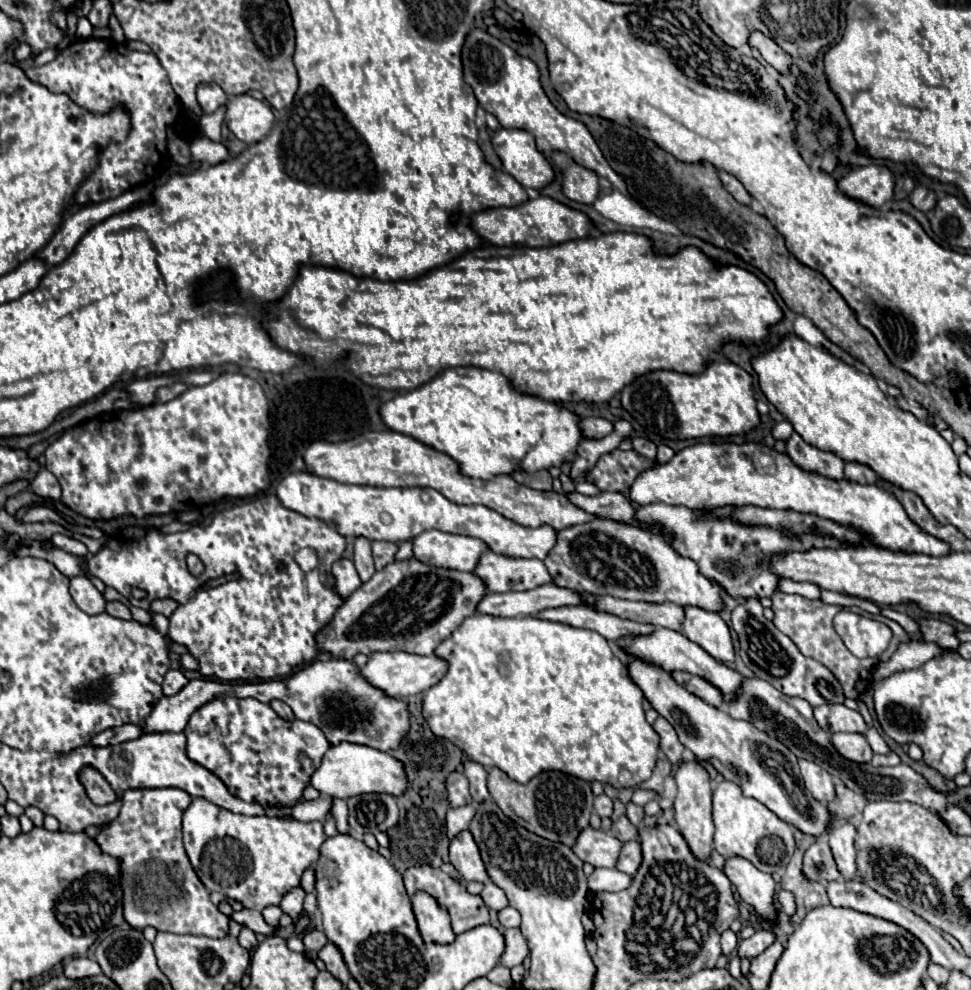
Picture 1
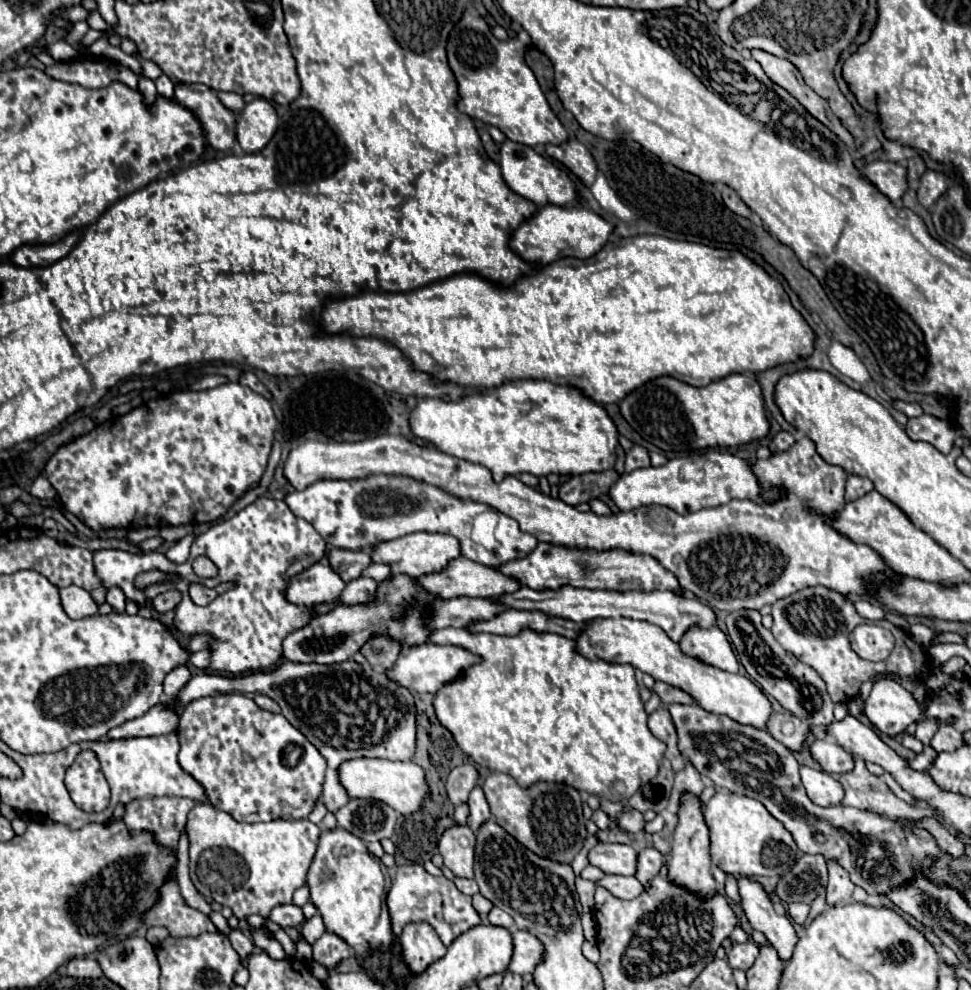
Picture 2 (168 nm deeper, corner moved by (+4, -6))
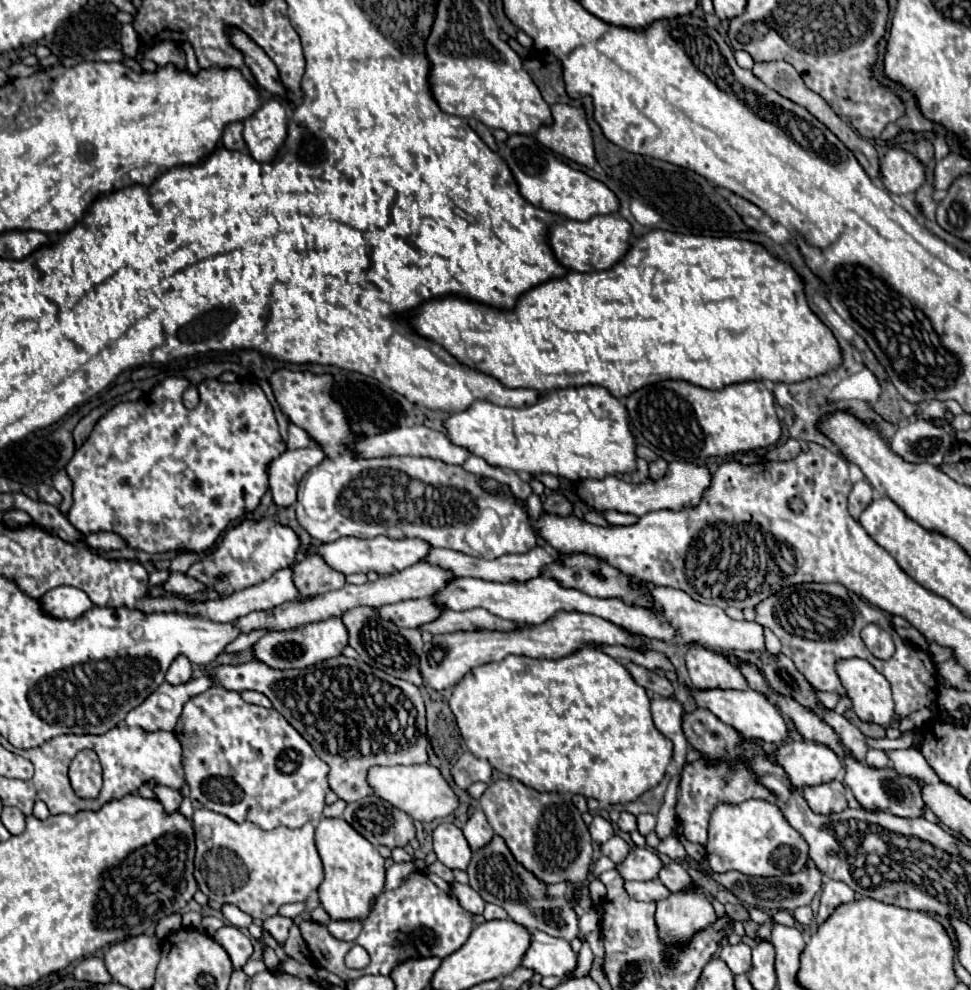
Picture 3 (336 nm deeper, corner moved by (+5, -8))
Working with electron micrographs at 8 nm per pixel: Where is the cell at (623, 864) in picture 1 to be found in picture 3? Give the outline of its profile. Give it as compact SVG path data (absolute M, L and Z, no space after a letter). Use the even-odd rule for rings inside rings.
M671 862L671 864L663 866L663 870L659 874L659 882L665 884L671 892L689 892L689 890L695 890L695 882L687 874L687 870L683 866L679 866L677 862Z

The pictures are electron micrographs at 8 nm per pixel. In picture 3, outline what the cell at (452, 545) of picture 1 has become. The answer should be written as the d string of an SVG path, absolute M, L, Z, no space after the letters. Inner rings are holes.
M345 536L345 538L339 538L335 542L331 542L331 544L319 544L319 546L309 544L307 554L321 554L327 566L331 566L331 568L335 568L337 572L343 572L343 574L377 572L379 576L383 576L383 574L393 574L393 572L399 572L407 566L417 564L429 552L429 548L431 546L425 540L419 540L419 538L393 540L393 538L387 538L387 536L375 536L375 538L369 538L369 540L361 540L361 538Z

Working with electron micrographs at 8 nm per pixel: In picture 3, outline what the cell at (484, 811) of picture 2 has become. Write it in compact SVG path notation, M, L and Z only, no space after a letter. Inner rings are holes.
M475 810L473 816L467 820L467 824L463 826L463 834L471 846L471 850L479 850L483 846L487 846L491 842L491 838L495 836L493 828L489 826L483 810Z

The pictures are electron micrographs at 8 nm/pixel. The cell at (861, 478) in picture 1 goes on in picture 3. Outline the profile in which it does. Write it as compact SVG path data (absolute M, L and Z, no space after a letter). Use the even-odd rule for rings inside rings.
M861 480L861 482L855 482L853 484L853 490L849 494L849 512L855 520L859 520L861 512L873 502L875 494L873 494L873 488L869 486L869 482Z

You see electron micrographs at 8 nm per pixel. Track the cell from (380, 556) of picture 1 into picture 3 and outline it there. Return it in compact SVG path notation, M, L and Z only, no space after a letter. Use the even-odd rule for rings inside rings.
M317 554L293 564L291 570L295 572L295 586L299 588L299 596L325 594L331 590L339 590L345 584L345 576L329 568Z

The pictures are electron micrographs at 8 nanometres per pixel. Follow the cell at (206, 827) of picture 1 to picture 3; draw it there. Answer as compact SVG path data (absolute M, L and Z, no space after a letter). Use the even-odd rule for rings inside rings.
M195 810L193 814L193 826L195 826L195 878L199 888L215 902L225 904L231 902L239 906L243 912L247 912L251 918L271 918L277 914L281 904L287 902L305 902L309 894L313 894L319 884L323 882L323 864L317 854L315 842L313 842L313 824L305 824L301 828L285 828L279 826L275 830L261 830L253 822L237 824L231 818L211 812L211 810Z

